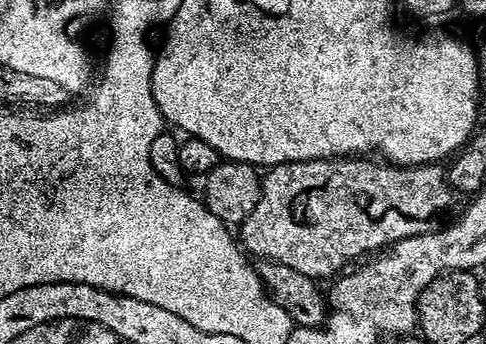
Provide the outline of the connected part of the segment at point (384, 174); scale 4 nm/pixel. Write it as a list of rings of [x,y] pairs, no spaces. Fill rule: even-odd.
[[[327,158],[325,160],[297,160],[287,164],[277,165],[276,170],[267,171],[262,176],[262,193],[260,202],[256,202],[256,210],[248,214],[248,218],[240,225],[240,244],[251,257],[258,260],[279,260],[284,266],[292,266],[292,270],[300,270],[300,274],[311,276],[316,282],[321,281],[321,276],[334,278],[347,266],[353,265],[357,256],[365,257],[367,254],[377,253],[398,240],[407,240],[409,236],[418,236],[422,232],[431,231],[434,219],[450,204],[451,181],[444,171],[441,163],[419,164],[417,166],[403,166],[391,164],[382,158]]]

